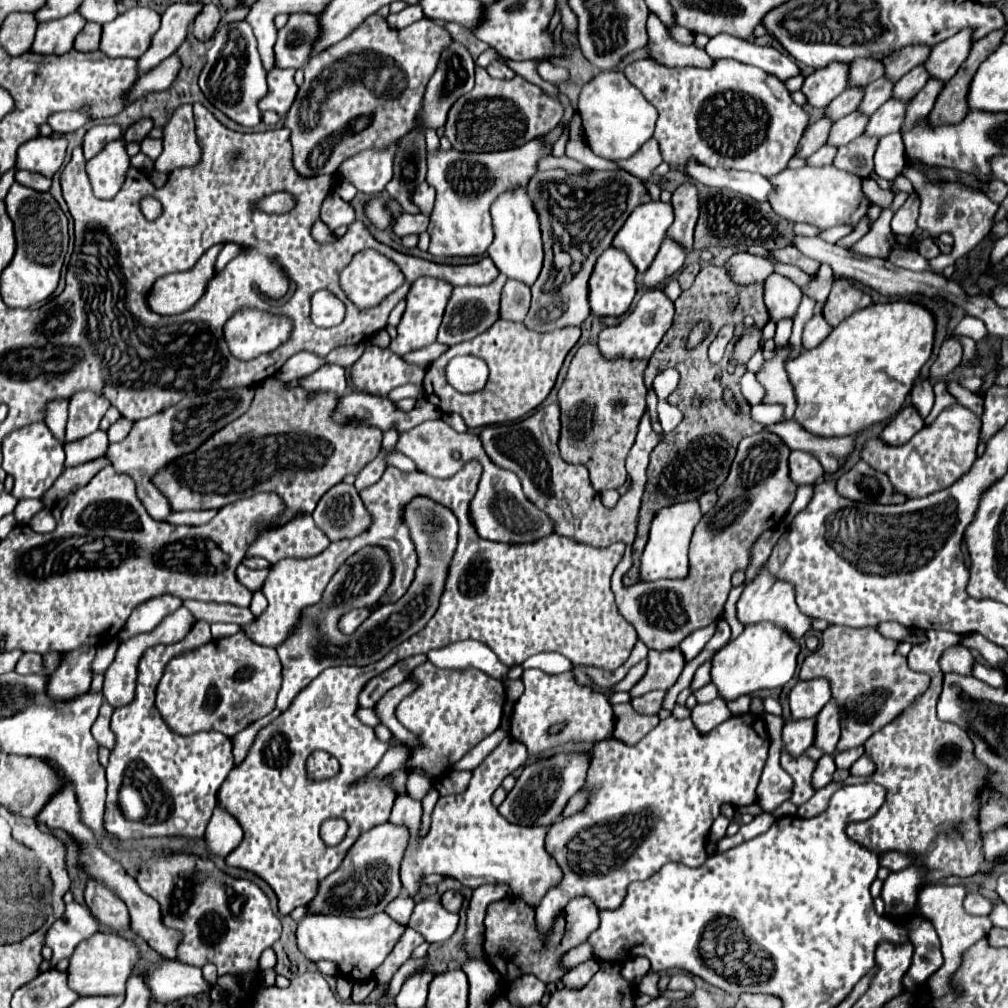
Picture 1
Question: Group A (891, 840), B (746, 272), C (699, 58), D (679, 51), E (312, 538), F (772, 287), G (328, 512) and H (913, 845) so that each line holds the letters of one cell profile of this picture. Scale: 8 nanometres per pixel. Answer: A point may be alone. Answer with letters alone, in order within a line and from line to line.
A H
B
C D
E
F
G

